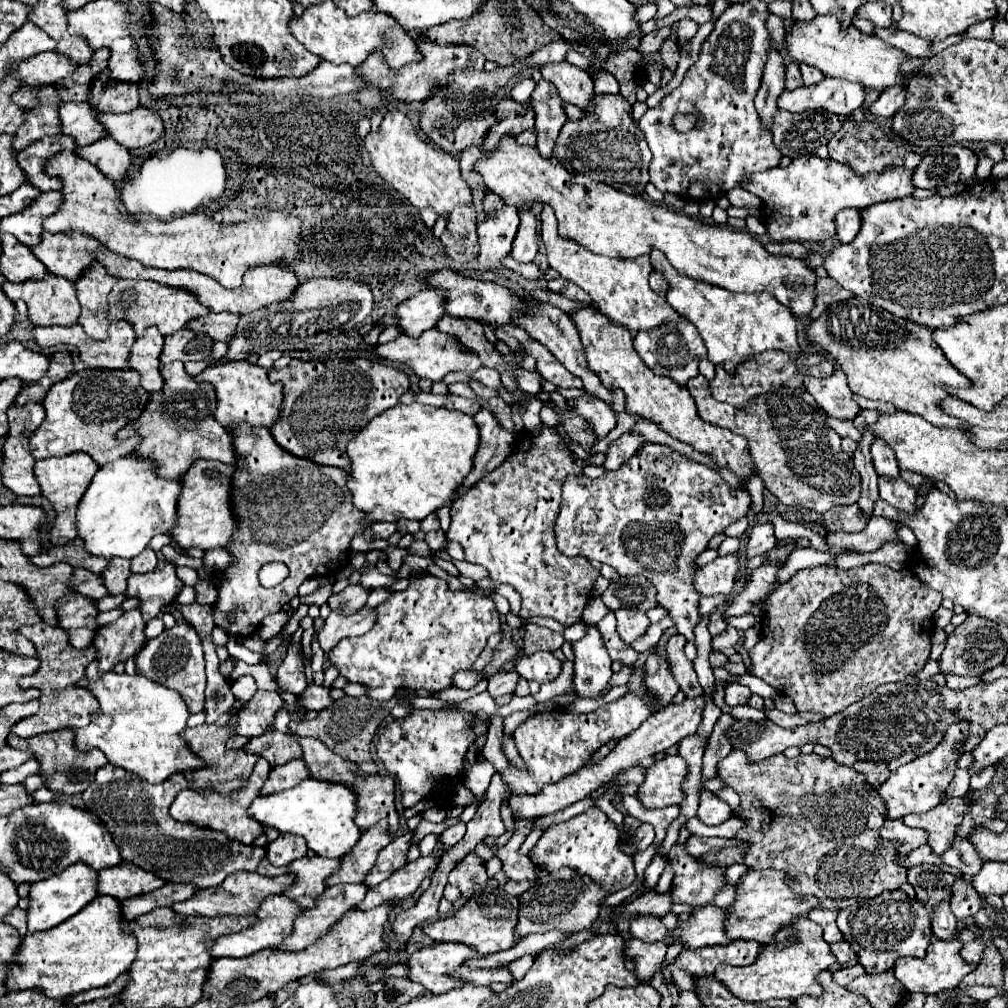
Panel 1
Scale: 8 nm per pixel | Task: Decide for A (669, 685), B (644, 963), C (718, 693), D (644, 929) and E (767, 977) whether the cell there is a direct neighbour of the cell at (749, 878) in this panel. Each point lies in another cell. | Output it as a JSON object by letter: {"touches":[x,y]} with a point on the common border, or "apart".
{"A":"apart","B":"apart","C":"apart","D":"apart","E":{"touches":[782,926]}}

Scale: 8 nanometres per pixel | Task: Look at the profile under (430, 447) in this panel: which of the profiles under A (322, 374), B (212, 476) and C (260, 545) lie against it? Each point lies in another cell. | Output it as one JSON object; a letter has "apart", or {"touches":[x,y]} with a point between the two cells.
{"A":{"touches":[359,430]},"B":"apart","C":{"touches":[351,501]}}

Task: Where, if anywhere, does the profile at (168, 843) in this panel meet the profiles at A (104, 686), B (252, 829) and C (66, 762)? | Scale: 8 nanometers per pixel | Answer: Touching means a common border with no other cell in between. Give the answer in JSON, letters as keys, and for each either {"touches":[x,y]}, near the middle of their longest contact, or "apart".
{"A":{"touches":[141,775]},"B":{"touches":[199,827]},"C":{"touches":[94,777]}}

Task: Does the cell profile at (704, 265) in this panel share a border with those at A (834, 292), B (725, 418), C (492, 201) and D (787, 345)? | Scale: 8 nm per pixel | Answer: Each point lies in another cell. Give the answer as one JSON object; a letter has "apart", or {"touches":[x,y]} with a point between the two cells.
{"A":{"touches":[814,297]},"B":"apart","C":{"touches":[497,194]},"D":{"touches":[721,286]}}

